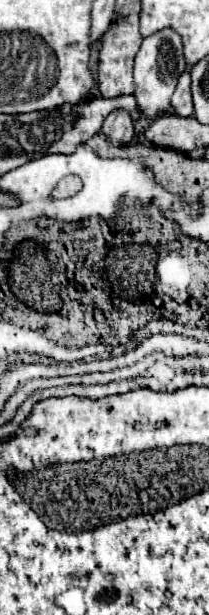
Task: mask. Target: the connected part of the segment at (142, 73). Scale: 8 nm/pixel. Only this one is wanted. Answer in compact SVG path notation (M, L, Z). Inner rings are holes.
M163 29L143 39L143 45L135 57L135 73L133 73L135 93L133 95L137 99L137 109L143 113L149 125L161 115L167 115L171 111L171 95L183 71L187 71L187 65L183 59L183 45L181 45L181 37L173 29Z

